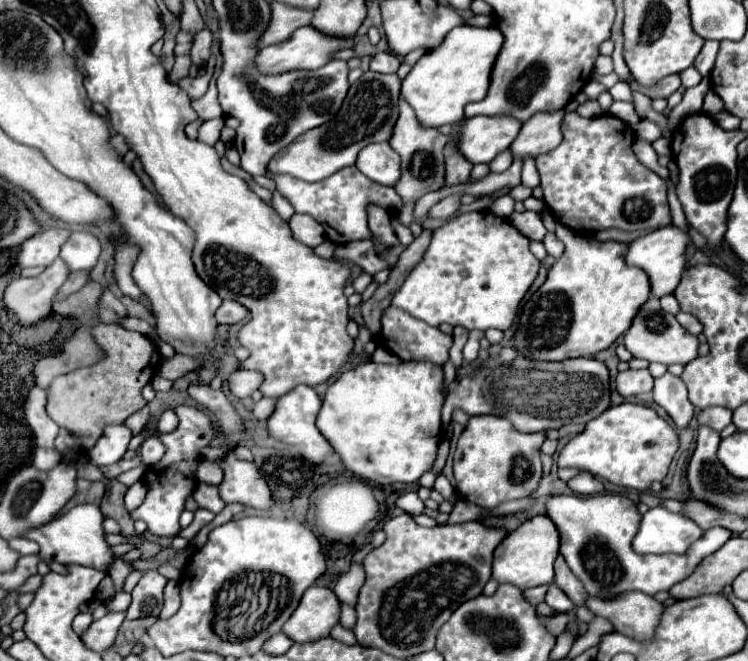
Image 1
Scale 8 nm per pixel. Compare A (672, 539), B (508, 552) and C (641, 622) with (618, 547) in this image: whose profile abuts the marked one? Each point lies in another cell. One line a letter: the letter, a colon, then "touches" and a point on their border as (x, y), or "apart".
A: touches (663, 553)
B: touches (556, 529)
C: touches (621, 596)

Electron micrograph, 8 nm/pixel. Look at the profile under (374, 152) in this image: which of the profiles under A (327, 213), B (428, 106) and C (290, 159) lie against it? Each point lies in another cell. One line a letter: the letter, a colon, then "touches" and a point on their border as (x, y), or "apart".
A: touches (371, 179)
B: apart
C: touches (368, 145)

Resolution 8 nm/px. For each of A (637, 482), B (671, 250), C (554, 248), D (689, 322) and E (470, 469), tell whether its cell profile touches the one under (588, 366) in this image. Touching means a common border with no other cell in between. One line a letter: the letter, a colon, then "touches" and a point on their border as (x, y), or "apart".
A: touches (596, 416)
B: apart
C: apart
D: apart
E: touches (508, 421)

